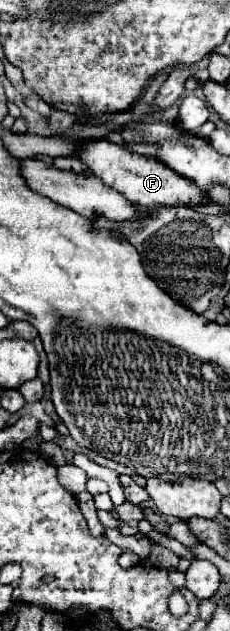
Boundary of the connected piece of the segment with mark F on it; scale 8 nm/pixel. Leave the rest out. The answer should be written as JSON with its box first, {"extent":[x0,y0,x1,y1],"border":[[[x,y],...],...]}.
{"extent":[80,141,210,207],"border":[[[88,141],[80,153],[80,159],[90,167],[92,173],[96,173],[106,185],[120,189],[120,193],[124,197],[128,197],[128,201],[142,205],[142,207],[176,207],[176,205],[208,205],[210,199],[208,195],[200,193],[200,187],[194,181],[188,181],[186,177],[180,177],[176,171],[168,169],[168,165],[164,165],[158,159],[152,157],[144,157],[138,153],[132,153],[126,147],[114,145],[110,141]]]}

